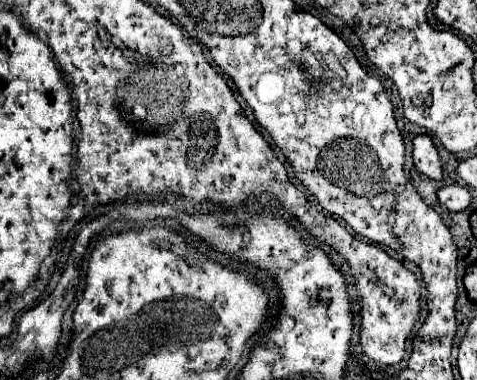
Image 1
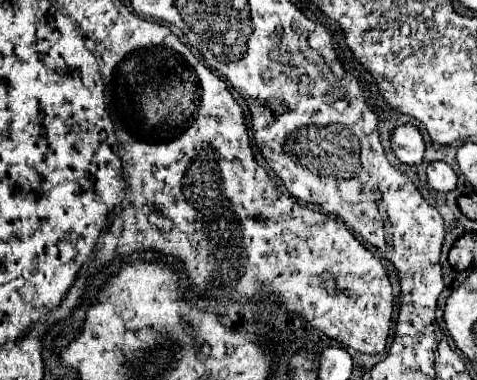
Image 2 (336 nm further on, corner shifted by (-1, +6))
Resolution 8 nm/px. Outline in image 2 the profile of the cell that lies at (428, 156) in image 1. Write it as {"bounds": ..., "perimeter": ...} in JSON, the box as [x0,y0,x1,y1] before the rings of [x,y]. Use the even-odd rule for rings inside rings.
{"bounds":[391,125,425,165],"perimeter":[[[401,125],[393,129],[391,143],[393,143],[393,153],[401,163],[407,163],[407,165],[423,163],[425,143],[415,125]]]}

